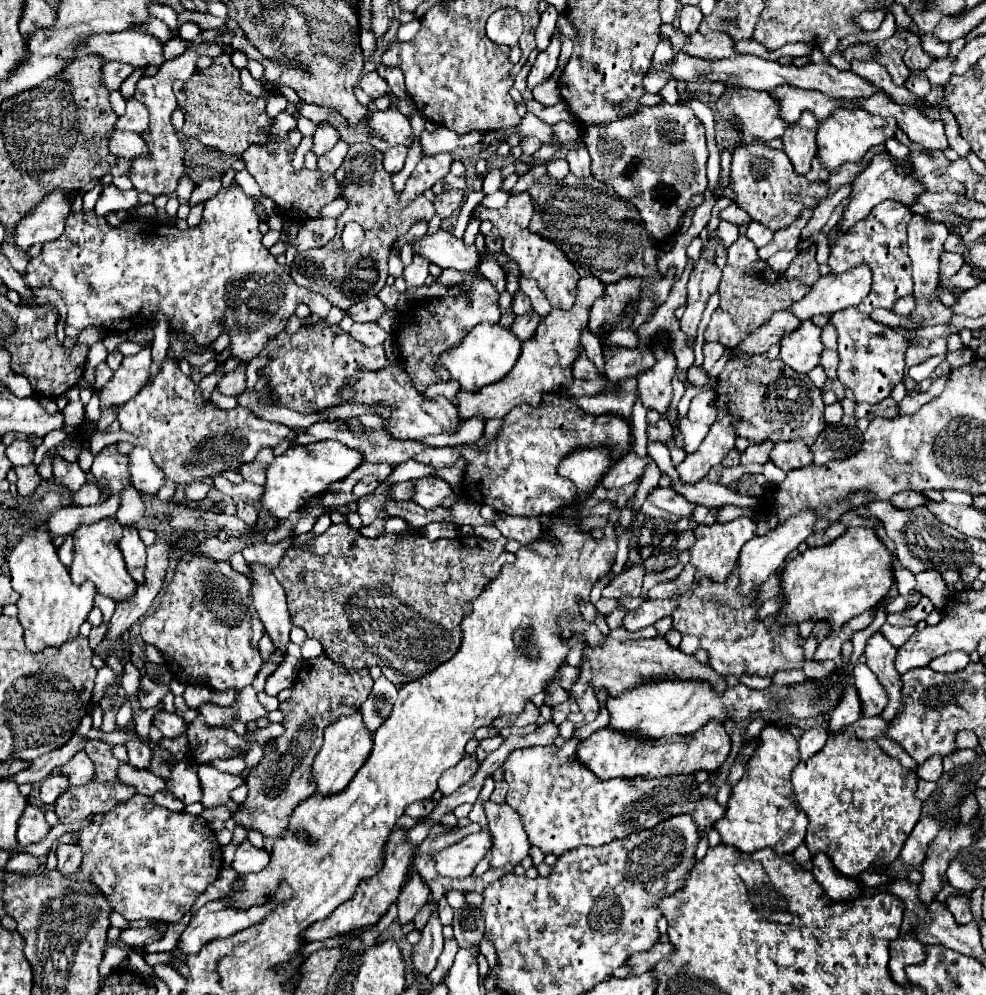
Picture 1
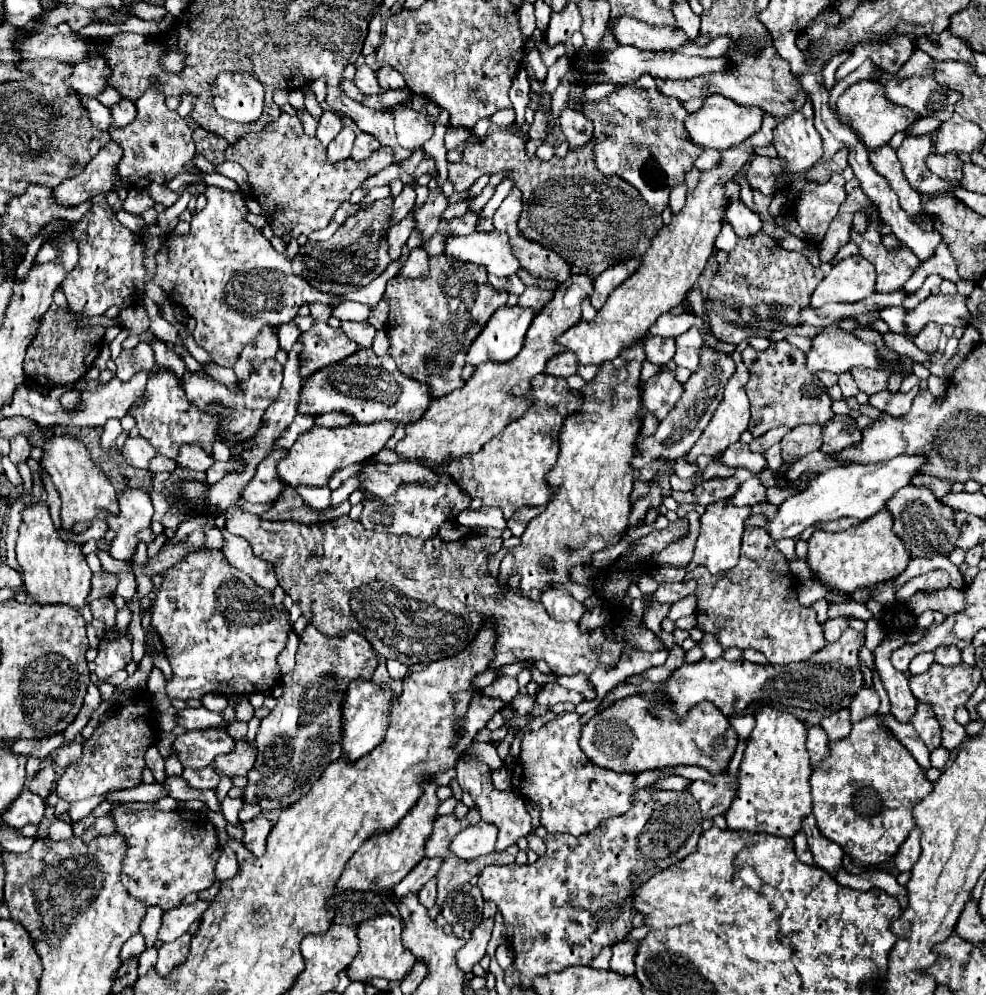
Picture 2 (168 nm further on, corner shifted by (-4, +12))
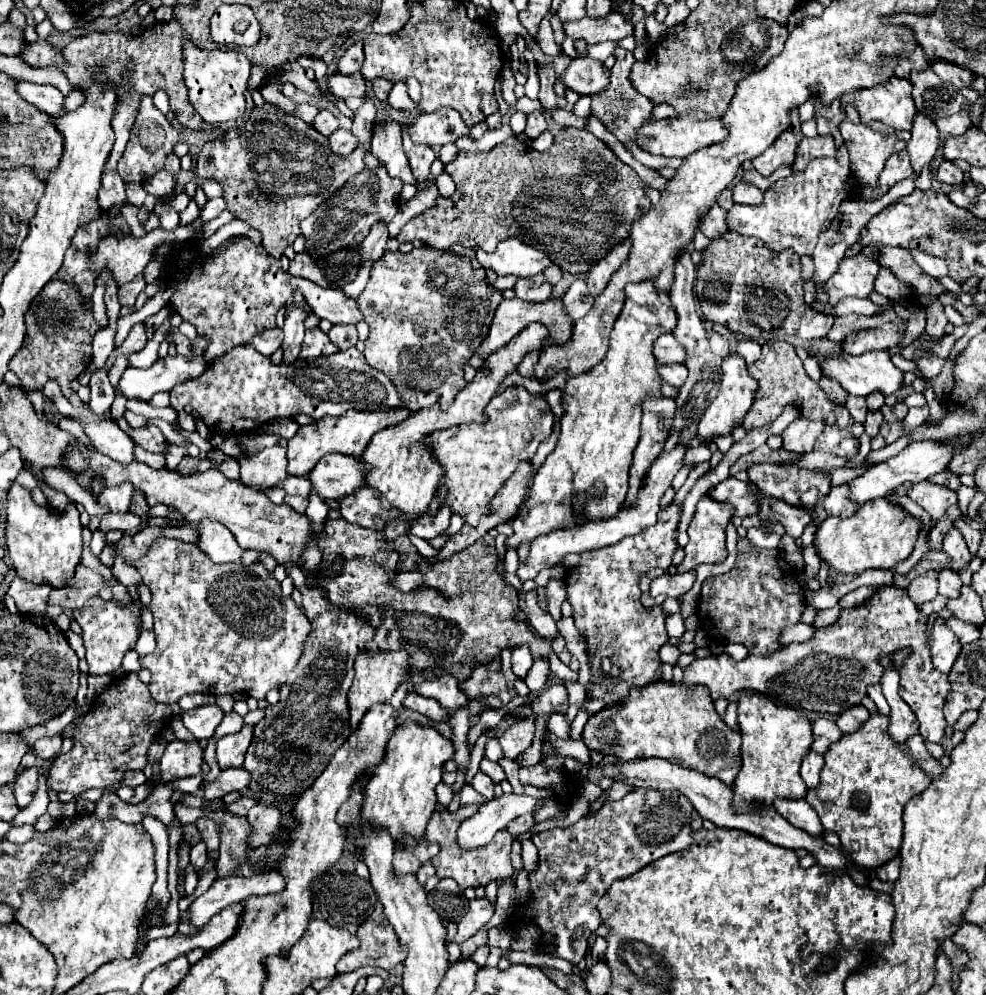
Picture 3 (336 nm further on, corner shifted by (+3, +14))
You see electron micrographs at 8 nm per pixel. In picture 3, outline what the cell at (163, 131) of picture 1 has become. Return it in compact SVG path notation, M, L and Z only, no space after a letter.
M140 96L138 104L138 116L130 132L128 146L118 160L118 172L124 182L134 182L134 184L144 184L150 180L158 170L164 168L164 160L168 154L172 154L174 146L178 144L178 130L174 130L168 122L168 118L152 104L152 96Z

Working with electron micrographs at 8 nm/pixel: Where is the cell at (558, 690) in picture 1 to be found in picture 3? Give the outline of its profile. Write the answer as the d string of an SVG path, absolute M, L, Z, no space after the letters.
M562 682L548 686L532 700L534 714L548 714L548 712L566 712L568 710L568 690Z

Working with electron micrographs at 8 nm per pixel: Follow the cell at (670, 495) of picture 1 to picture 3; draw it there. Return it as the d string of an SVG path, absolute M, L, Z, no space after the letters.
M726 478L724 482L712 486L708 490L708 496L718 502L730 502L736 508L738 518L746 518L752 514L758 514L758 506L754 498L750 498L750 492L746 490L746 482L738 478Z

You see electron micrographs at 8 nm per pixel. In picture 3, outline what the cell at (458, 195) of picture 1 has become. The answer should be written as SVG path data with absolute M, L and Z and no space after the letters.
M582 128L558 130L558 134L554 136L552 148L546 150L546 152L536 152L536 150L532 150L532 148L526 148L526 144L520 144L516 138L508 138L506 142L494 146L490 152L458 152L456 158L454 158L454 162L446 164L444 170L446 170L446 172L452 176L452 180L456 182L456 192L454 192L454 196L452 196L452 198L438 198L438 202L436 202L434 208L426 210L426 212L420 214L418 218L412 218L412 220L400 230L400 234L396 236L398 242L414 242L414 240L418 238L418 240L422 240L424 244L428 244L428 246L432 246L432 248L450 248L450 246L454 246L454 244L460 244L460 246L476 246L476 244L478 244L478 246L482 246L482 250L492 250L492 240L506 240L506 238L514 236L514 238L526 240L530 246L542 250L542 252L544 252L556 266L560 266L564 272L568 272L568 274L584 274L584 272L588 272L598 260L606 258L606 254L608 254L616 244L624 242L624 240L630 236L630 230L632 230L634 220L642 218L642 216L650 210L650 198L648 198L646 192L644 192L644 182L638 178L638 174L636 174L630 166L626 166L624 162L620 162L620 160L614 156L614 152L610 152L608 146L606 146L600 138L596 138L594 134L590 134L588 130L582 130Z

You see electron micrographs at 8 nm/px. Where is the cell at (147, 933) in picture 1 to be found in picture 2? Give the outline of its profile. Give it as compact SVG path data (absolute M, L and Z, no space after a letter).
M197 900L195 904L183 904L179 908L173 908L163 914L163 924L159 930L161 942L173 942L175 938L183 936L189 926L203 916L203 912L209 908L209 902Z

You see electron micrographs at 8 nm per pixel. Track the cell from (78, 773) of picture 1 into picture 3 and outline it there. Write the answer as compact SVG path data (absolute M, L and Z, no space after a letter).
M52 736L52 738L42 738L34 744L34 754L38 758L44 758L44 760L50 760L54 758L62 748L62 736Z

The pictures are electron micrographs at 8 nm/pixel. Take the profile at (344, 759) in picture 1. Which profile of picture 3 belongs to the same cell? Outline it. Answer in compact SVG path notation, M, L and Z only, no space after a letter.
M386 650L380 652L378 656L370 656L368 652L360 654L354 662L354 682L348 690L348 706L350 706L350 728L356 730L360 720L364 718L364 714L376 702L388 702L394 694L394 690L404 682L404 674L408 670L408 662L406 662L406 652L404 650Z

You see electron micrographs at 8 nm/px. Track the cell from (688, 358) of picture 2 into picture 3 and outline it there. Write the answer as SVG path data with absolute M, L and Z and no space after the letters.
M678 362L662 364L662 366L658 366L658 372L660 372L660 376L662 376L666 382L670 382L674 388L682 386L682 384L686 382L686 378L688 378L688 368L686 368L686 364L678 364Z

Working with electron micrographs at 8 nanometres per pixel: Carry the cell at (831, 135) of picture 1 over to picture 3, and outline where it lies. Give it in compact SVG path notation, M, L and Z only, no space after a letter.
M896 76L882 86L858 90L858 94L846 94L840 100L842 108L848 104L854 106L862 122L882 122L894 130L910 130L916 116L912 86L908 80Z

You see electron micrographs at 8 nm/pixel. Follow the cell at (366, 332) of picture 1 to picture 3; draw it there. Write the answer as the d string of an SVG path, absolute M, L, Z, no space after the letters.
M334 324L332 330L328 332L328 336L340 350L348 350L348 348L356 346L356 342L358 342L358 332L356 332L356 326L352 326L352 324Z

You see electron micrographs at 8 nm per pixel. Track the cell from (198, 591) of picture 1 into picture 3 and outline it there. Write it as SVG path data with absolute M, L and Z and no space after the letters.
M160 538L150 546L150 552L140 558L136 564L136 570L140 572L144 584L150 588L152 592L152 602L150 602L150 612L154 616L154 634L156 634L156 650L144 658L140 658L140 666L152 672L152 680L148 684L150 694L156 702L164 702L164 704L174 704L178 702L182 696L186 694L248 694L254 696L256 700L264 700L266 692L272 688L280 688L282 684L286 684L288 674L294 670L302 650L304 650L304 640L310 632L310 622L308 618L298 610L298 606L294 604L292 598L284 598L280 592L280 582L276 582L276 578L258 562L258 566L242 566L242 564L216 564L212 562L200 548L192 546L192 544L184 544L182 540L170 540L170 538Z

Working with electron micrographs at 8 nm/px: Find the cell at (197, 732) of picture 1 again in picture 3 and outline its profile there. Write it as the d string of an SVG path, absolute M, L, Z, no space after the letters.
M198 740L168 742L164 756L160 760L162 782L170 782L174 778L184 776L198 776L202 774L202 762L204 762L204 748L198 744Z

